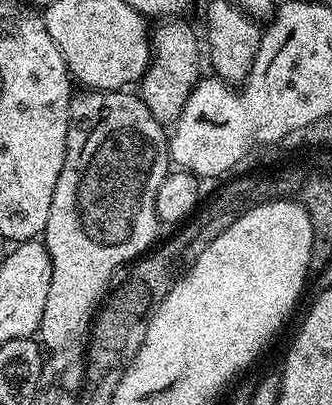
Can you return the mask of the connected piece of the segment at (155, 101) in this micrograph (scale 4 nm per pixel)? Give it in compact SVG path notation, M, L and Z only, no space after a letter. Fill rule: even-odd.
M174 16L161 20L151 30L151 61L145 75L139 83L139 97L151 108L151 116L162 124L172 124L183 112L183 104L187 104L187 96L196 88L203 77L203 46L197 43L197 34L181 22L180 17ZM157 26L157 27L156 27ZM141 89L141 90L140 90Z

